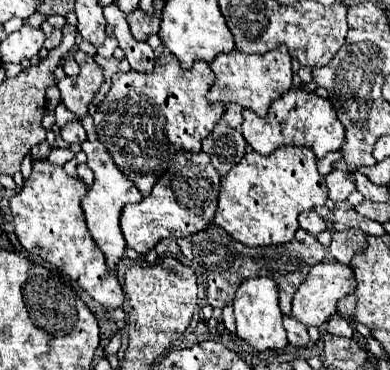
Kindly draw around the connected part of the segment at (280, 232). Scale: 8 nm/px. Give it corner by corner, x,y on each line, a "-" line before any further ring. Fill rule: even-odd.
279,147
263,157
249,149
247,155
221,177
219,205
213,223
223,227
233,239
251,245
279,245
295,237
297,215
311,211
327,201
325,177
317,171
317,157
307,147

